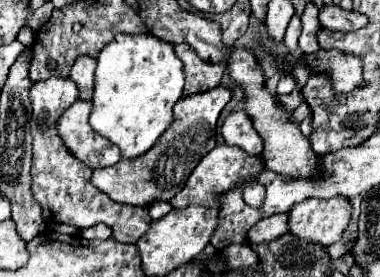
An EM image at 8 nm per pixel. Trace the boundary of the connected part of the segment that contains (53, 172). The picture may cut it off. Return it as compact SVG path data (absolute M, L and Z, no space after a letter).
M50 77L46 81L32 83L32 137L34 137L34 157L32 157L32 193L36 201L44 207L44 219L48 223L68 223L78 229L88 229L98 223L106 223L112 229L112 237L120 243L136 243L144 231L148 231L152 219L146 207L128 207L112 201L108 195L98 191L90 183L92 169L82 161L72 157L68 149L60 143L56 133L56 121L60 115L78 99L78 89L70 79Z

